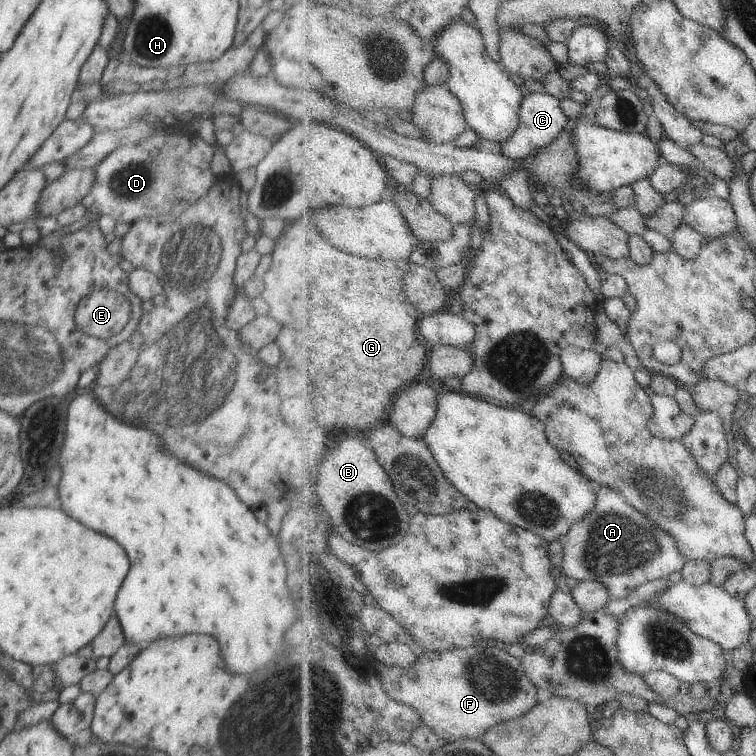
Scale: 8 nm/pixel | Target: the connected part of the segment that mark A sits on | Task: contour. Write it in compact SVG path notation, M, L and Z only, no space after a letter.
M600 484L597 492L599 499L596 508L581 521L578 521L569 532L566 540L566 556L564 572L570 577L582 581L598 579L601 583L609 586L611 598L616 600L627 599L632 596L640 586L646 586L654 580L675 579L688 564L689 558L683 553L681 544L677 538L663 527L652 522L650 530L650 518L636 510L630 504L622 492L614 487Z

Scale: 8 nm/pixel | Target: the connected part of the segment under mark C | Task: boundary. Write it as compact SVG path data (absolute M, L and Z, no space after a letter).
M546 93L531 94L524 102L521 114L522 120L515 135L512 135L507 142L502 144L502 152L509 159L524 163L531 157L538 155L544 149L547 149L561 135L561 132L571 121L564 110L562 110L562 100L556 96Z

